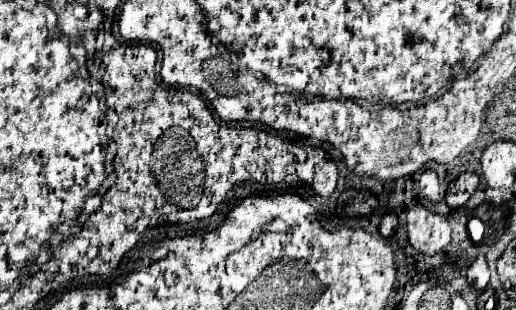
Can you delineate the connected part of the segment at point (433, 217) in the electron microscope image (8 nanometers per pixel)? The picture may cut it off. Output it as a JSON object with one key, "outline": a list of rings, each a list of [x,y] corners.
{"outline":[[[418,204],[408,212],[408,240],[422,254],[434,256],[450,244],[450,222]]]}

